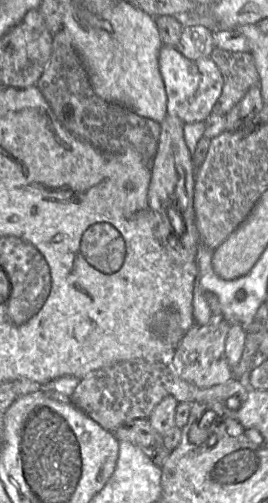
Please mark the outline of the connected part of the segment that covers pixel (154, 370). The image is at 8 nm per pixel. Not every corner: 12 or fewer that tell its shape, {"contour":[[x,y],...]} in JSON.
{"contour":[[132,360],[82,378],[70,402],[113,433],[167,396],[237,410],[235,378],[209,388],[168,360]]}

